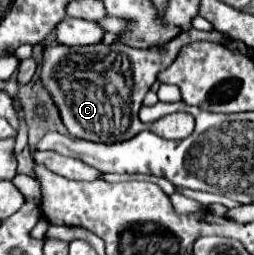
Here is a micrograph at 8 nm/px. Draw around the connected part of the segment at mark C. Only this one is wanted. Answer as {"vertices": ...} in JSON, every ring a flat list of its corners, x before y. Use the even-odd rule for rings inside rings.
{"vertices":[[191,29,185,31,183,35,177,35,167,45,151,49,135,49,123,43,115,45,99,43,87,47,67,47,67,45,49,47,45,49,43,55,41,81,55,99,61,111,61,119,71,137,95,143,127,141,145,129,137,113,143,105,143,97,157,81,157,75,175,61,175,55,183,45,191,41,203,41,205,35,219,35,219,43,229,41,229,35,217,29,213,31],[109,87,113,87,113,93,107,91]]}

